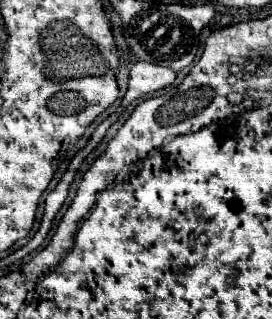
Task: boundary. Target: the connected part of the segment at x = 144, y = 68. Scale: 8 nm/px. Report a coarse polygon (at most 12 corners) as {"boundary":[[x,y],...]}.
{"boundary":[[138,62],[132,66],[120,112],[136,98],[162,90],[176,70]]}

